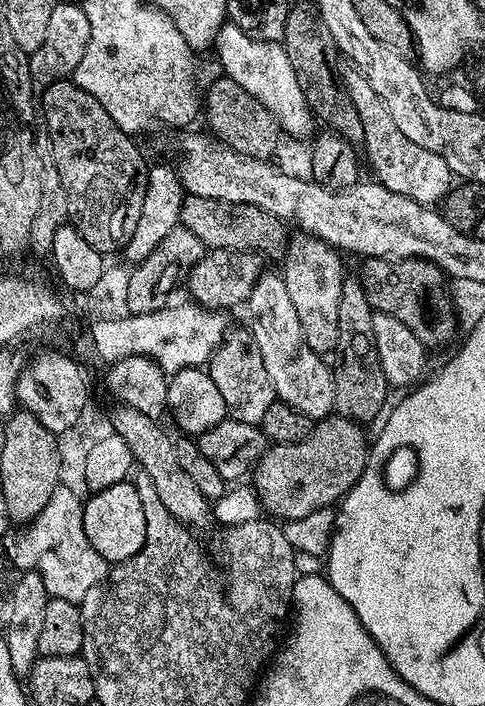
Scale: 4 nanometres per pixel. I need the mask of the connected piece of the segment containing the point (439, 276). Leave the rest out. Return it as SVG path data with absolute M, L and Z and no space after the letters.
M370 256L363 261L360 280L364 283L363 299L377 312L385 312L398 322L410 326L425 349L442 348L458 333L456 308L452 301L450 280L432 261L421 257Z

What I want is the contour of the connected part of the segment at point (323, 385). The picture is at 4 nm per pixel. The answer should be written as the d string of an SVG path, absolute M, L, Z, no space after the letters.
M261 271L258 282L250 290L246 301L246 309L252 315L250 331L258 342L258 350L262 350L262 363L266 366L266 374L270 374L270 382L274 382L277 397L289 406L304 412L313 422L333 415L334 378L330 367L321 353L316 352L306 340L302 332L302 322L290 302L290 293L286 291L286 282L279 271Z

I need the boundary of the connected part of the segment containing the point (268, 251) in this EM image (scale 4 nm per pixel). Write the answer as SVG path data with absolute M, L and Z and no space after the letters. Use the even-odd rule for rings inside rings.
M185 195L180 224L188 227L204 243L205 249L233 248L239 252L258 252L263 257L279 261L282 256L282 240L280 244L281 217L270 214L258 206L249 204L227 204L214 198L202 198L201 196Z

